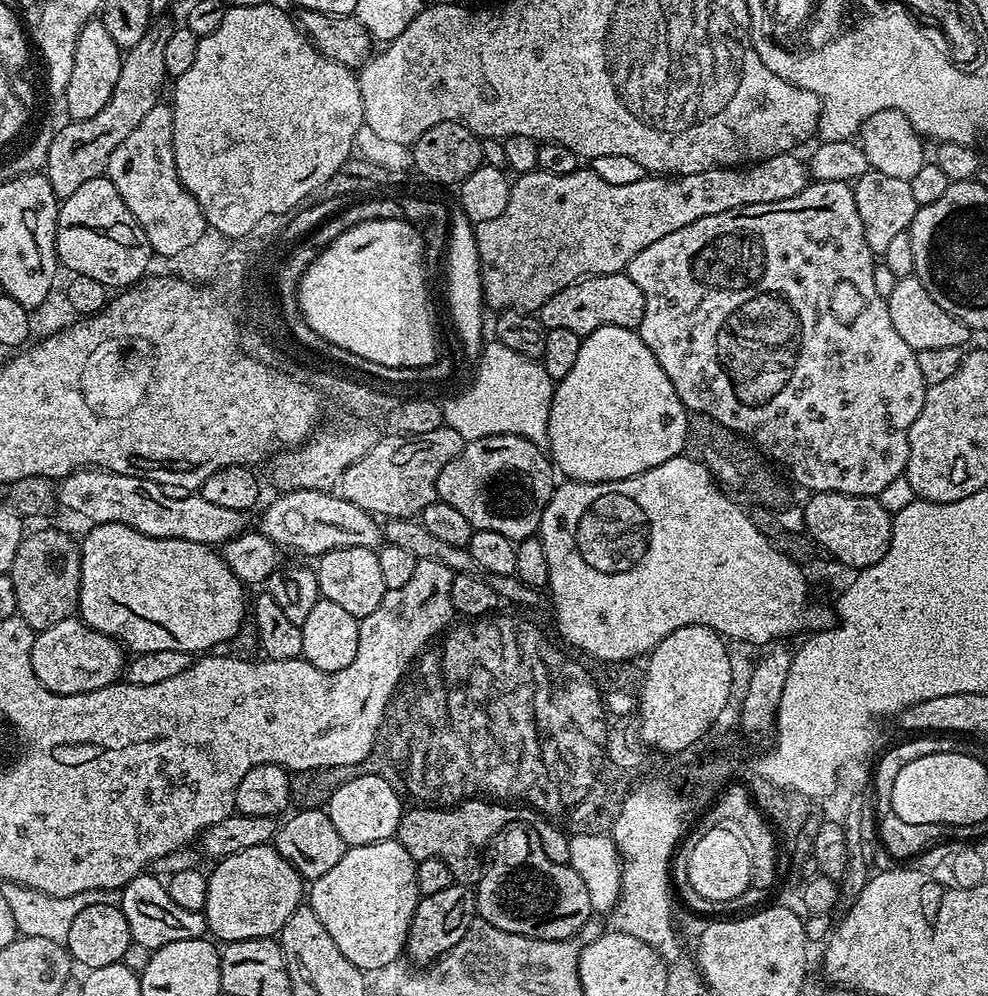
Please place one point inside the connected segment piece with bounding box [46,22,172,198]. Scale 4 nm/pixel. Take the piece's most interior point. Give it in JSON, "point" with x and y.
{"point":[80,150]}

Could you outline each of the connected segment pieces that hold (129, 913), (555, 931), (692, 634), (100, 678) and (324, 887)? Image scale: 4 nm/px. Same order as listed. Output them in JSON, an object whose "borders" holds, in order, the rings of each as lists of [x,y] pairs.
{"borders":[[[[152,874],[135,876],[120,893],[118,906],[122,914],[126,914],[126,922],[130,926],[133,941],[155,950],[170,942],[201,939],[206,932],[203,912],[185,910],[184,907],[178,906],[174,903],[174,898],[170,898],[167,887],[148,875]]],[[[513,822],[508,825],[507,829],[500,833],[498,839],[495,841],[494,849],[496,848],[496,857],[492,860],[492,865],[483,869],[480,883],[475,885],[474,891],[476,893],[476,916],[479,919],[490,922],[490,926],[498,926],[498,930],[506,930],[510,934],[522,934],[529,936],[535,940],[563,940],[565,942],[571,941],[571,936],[576,936],[584,928],[584,923],[592,916],[592,896],[588,893],[588,884],[583,875],[575,872],[569,863],[555,864],[550,862],[550,858],[546,854],[546,850],[542,846],[542,842],[538,838],[538,834],[520,822]]],[[[688,627],[674,631],[671,639],[665,640],[660,646],[652,662],[644,690],[644,732],[639,735],[639,739],[660,752],[676,754],[688,752],[684,744],[690,748],[698,745],[699,740],[717,723],[716,712],[729,707],[728,699],[732,696],[732,660],[729,654],[729,646],[720,647],[719,640],[708,629]]],[[[69,618],[58,622],[58,626],[50,626],[50,630],[36,633],[36,641],[32,643],[32,665],[38,682],[42,682],[46,690],[63,696],[82,694],[117,683],[126,667],[126,652],[119,642],[89,628],[83,620]]],[[[383,840],[377,844],[357,844],[349,847],[338,866],[333,866],[322,878],[311,881],[310,906],[318,914],[318,922],[326,926],[338,950],[354,962],[361,972],[375,974],[381,968],[397,963],[408,943],[408,931],[416,905],[422,897],[416,881],[417,861],[400,845],[399,840]]]]}

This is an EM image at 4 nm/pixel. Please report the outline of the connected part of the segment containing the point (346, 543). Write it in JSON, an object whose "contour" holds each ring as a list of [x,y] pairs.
{"contour":[[[294,489],[276,497],[277,500],[261,514],[258,530],[281,550],[293,548],[304,556],[319,558],[332,548],[358,546],[376,550],[381,547],[382,528],[377,517],[354,506],[354,502],[346,502],[338,494],[318,489]]]}

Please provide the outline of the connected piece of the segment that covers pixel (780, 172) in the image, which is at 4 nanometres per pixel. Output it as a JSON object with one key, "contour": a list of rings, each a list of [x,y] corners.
{"contour":[[[783,152],[774,158],[758,160],[755,164],[737,166],[735,168],[707,168],[698,174],[686,174],[685,176],[673,176],[671,174],[648,174],[638,182],[626,182],[626,186],[613,186],[610,182],[598,178],[587,167],[581,166],[570,174],[546,174],[542,171],[521,172],[511,181],[510,202],[506,202],[506,210],[498,214],[498,218],[489,218],[487,222],[475,225],[475,237],[477,254],[480,259],[481,290],[484,292],[484,303],[489,309],[495,310],[519,310],[529,314],[535,313],[547,300],[554,298],[558,290],[566,290],[574,282],[584,279],[585,276],[605,276],[615,272],[624,272],[628,264],[650,242],[658,242],[658,238],[666,238],[666,234],[674,234],[674,230],[682,230],[682,226],[690,226],[690,222],[698,222],[698,218],[706,218],[710,214],[722,214],[726,210],[734,210],[742,206],[758,206],[762,202],[782,202],[782,198],[792,198],[798,194],[810,182],[808,165],[802,159],[799,160],[792,152]]]}

